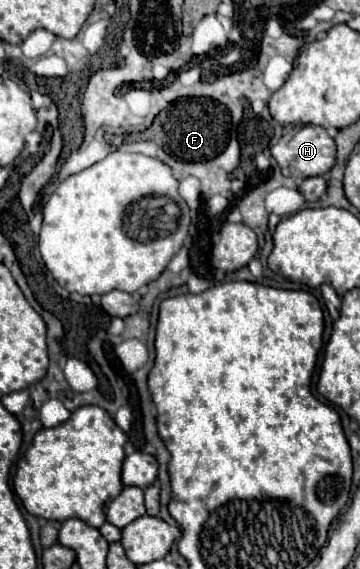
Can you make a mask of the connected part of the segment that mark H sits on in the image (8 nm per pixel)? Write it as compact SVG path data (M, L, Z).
M296 125L288 133L282 135L282 139L270 149L272 157L278 161L282 173L292 179L306 179L314 175L324 175L332 169L336 161L336 143L326 133L324 127L318 125Z

